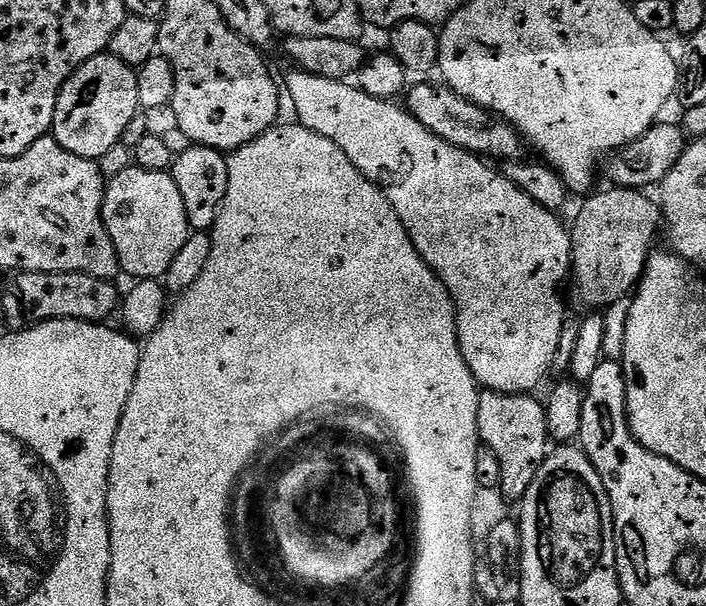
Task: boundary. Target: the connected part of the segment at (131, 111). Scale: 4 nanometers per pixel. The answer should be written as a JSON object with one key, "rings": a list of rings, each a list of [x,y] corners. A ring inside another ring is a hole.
{"rings":[[[101,54],[90,58],[90,62],[83,64],[75,74],[62,86],[60,97],[54,110],[51,136],[70,154],[78,154],[78,158],[103,161],[103,156],[119,142],[124,131],[132,124],[136,112],[141,111],[138,98],[137,69],[124,64],[118,57],[111,54]]]}

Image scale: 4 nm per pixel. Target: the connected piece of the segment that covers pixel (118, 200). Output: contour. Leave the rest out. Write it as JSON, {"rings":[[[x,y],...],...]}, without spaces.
{"rings":[[[129,166],[107,181],[104,189],[104,225],[114,242],[121,269],[137,281],[160,280],[170,270],[178,250],[190,235],[186,206],[171,171]]]}

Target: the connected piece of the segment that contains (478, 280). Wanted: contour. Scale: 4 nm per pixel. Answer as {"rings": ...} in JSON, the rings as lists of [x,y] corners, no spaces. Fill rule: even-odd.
{"rings":[[[292,70],[288,76],[288,88],[286,84],[286,96],[287,99],[288,96],[292,99],[292,108],[296,111],[295,119],[301,126],[306,130],[314,130],[314,134],[322,134],[322,138],[330,138],[330,142],[334,142],[334,146],[338,146],[338,150],[342,150],[342,154],[346,154],[346,158],[354,162],[356,169],[367,180],[379,186],[382,194],[390,202],[390,206],[394,206],[394,214],[398,214],[402,226],[406,226],[410,234],[410,242],[414,242],[418,254],[428,263],[428,267],[432,269],[432,273],[438,277],[452,299],[452,305],[456,308],[458,346],[462,350],[462,358],[466,358],[466,366],[470,366],[470,374],[474,374],[477,385],[490,392],[501,392],[511,396],[535,393],[537,391],[535,388],[547,378],[548,371],[555,366],[556,355],[560,352],[560,343],[564,340],[564,300],[560,297],[560,283],[563,280],[565,283],[570,276],[572,234],[566,224],[559,220],[561,217],[557,213],[538,206],[534,198],[522,194],[518,186],[514,186],[496,168],[492,169],[491,163],[485,162],[473,152],[462,150],[438,138],[430,130],[426,130],[426,126],[422,126],[422,122],[418,122],[418,118],[414,118],[407,107],[400,105],[399,108],[399,103],[391,100],[370,98],[370,94],[356,87],[355,83],[331,80],[318,74]]]}

